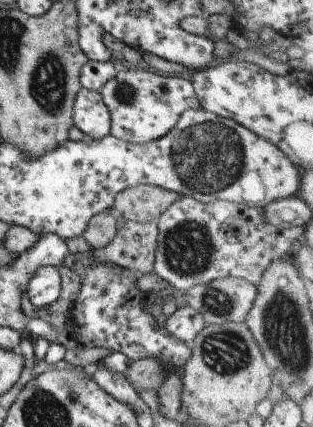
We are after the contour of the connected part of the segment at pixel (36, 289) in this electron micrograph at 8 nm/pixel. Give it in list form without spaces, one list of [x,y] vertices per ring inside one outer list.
[[[56,266],[41,267],[28,282],[26,293],[34,308],[47,309],[61,294],[61,273]]]

